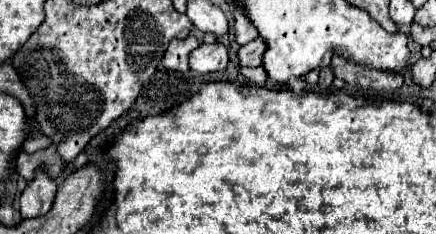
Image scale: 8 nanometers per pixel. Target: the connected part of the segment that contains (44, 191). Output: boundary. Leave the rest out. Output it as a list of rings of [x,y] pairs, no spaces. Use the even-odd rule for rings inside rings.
[[[36,170],[34,178],[28,182],[26,190],[20,196],[20,214],[22,218],[36,218],[50,210],[58,184],[56,180],[44,170]]]

